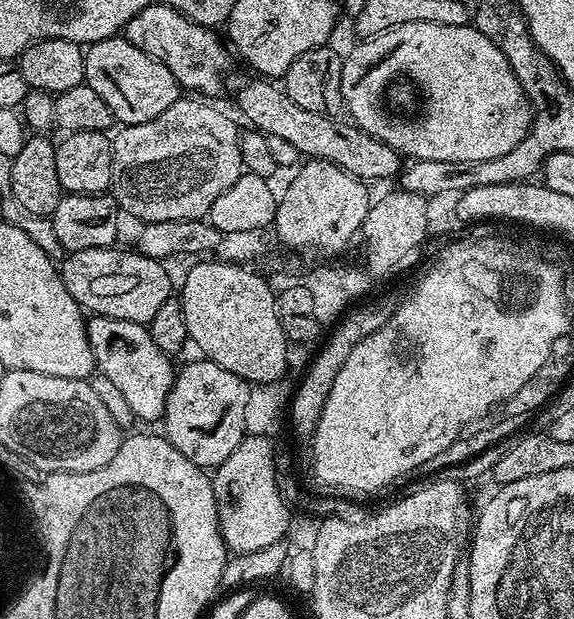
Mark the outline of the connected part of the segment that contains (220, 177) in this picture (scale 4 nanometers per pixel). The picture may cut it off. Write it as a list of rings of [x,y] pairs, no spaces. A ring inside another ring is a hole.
[[[186,95],[176,103],[172,103],[172,107],[168,107],[168,111],[164,111],[164,115],[156,115],[156,119],[152,119],[148,123],[122,125],[119,130],[119,133],[113,134],[112,137],[114,146],[114,162],[112,163],[112,179],[110,180],[112,196],[118,202],[119,210],[123,214],[131,213],[132,216],[139,217],[139,222],[196,221],[205,218],[210,212],[212,203],[216,203],[216,199],[220,199],[220,195],[224,195],[224,191],[228,191],[228,187],[232,187],[232,183],[236,183],[236,179],[240,179],[244,172],[240,155],[240,143],[242,142],[240,129],[234,126],[234,121],[228,114],[221,113],[209,100],[195,99],[193,96]]]

